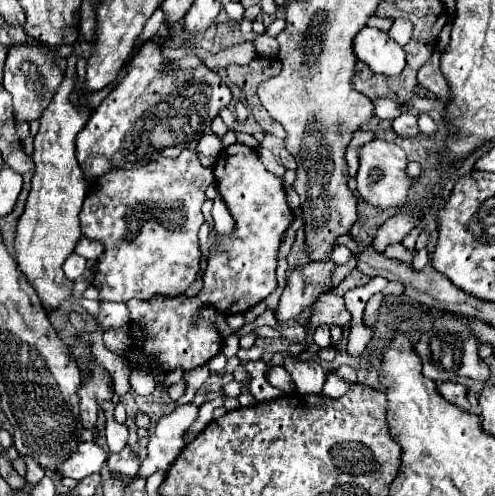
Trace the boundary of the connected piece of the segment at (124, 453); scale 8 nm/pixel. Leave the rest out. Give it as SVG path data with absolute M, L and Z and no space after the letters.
M128 445L120 453L112 453L108 457L108 469L120 471L124 475L136 475L140 467L140 457Z

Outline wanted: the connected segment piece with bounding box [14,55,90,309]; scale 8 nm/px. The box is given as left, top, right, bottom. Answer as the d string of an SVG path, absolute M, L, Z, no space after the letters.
M68 55L66 79L58 87L52 103L42 111L40 129L34 137L34 177L32 189L26 201L26 209L16 225L16 259L18 269L26 275L30 285L42 297L42 305L46 309L56 309L64 297L72 295L72 281L64 277L62 263L74 251L76 241L82 237L78 213L82 209L82 201L88 193L88 185L82 177L82 169L76 161L74 145L76 135L86 125L90 111L86 107L76 107L70 103L70 93L76 87L76 55Z

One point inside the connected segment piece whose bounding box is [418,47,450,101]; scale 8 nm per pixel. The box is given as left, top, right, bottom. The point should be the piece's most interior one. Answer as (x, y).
(429, 77)

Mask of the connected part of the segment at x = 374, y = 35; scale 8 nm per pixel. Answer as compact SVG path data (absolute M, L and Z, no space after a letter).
M364 27L352 41L352 51L358 61L368 65L374 73L382 75L398 75L406 65L404 49L388 37L372 27Z

